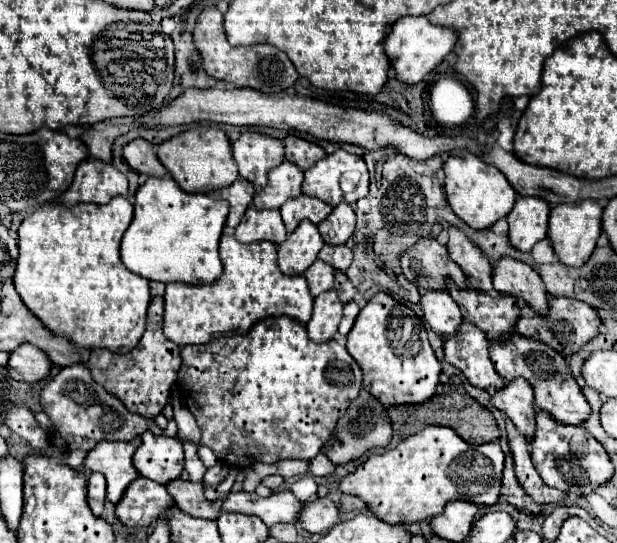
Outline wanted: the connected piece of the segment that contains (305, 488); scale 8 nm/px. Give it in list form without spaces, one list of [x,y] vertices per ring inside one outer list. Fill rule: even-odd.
[[[302,476],[298,482],[292,484],[292,492],[300,498],[300,500],[310,500],[316,496],[316,482],[312,476]]]

